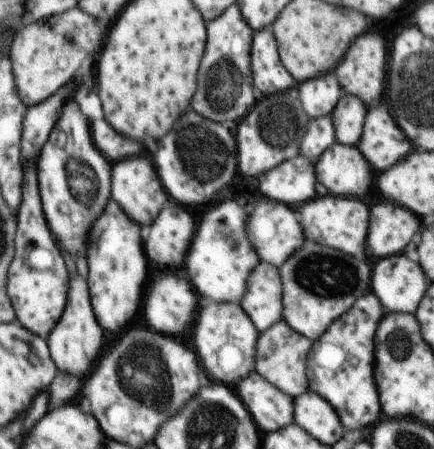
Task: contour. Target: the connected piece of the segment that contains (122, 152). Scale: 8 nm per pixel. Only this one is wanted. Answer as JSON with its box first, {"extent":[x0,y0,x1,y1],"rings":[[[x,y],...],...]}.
{"extent":[92,119,144,162],"rings":[[[98,119],[92,123],[92,141],[96,149],[103,153],[103,155],[111,162],[117,162],[116,159],[121,160],[124,157],[132,157],[144,151],[144,146],[140,145],[134,139],[128,139],[124,135],[120,135],[118,131],[114,131],[108,121]]]}

